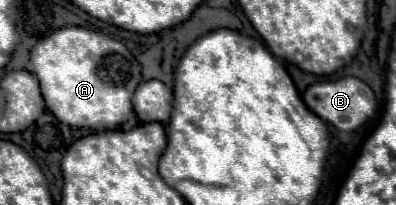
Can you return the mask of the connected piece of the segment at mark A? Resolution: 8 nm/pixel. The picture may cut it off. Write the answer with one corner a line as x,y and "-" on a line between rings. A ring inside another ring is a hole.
65,26
33,46
31,64
47,108
63,124
117,130
133,114
131,96
141,82
141,70
123,42
98,31

